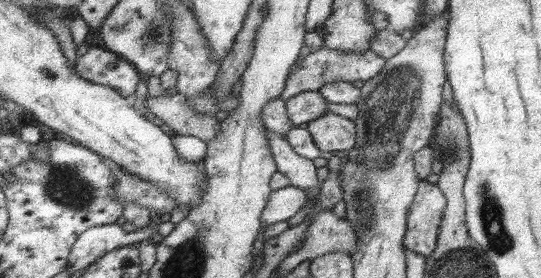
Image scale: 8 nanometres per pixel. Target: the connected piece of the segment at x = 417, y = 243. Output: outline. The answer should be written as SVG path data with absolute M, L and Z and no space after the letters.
M426 180L419 182L404 237L404 245L407 248L427 258L435 251L447 204L447 196L437 183L429 183Z

